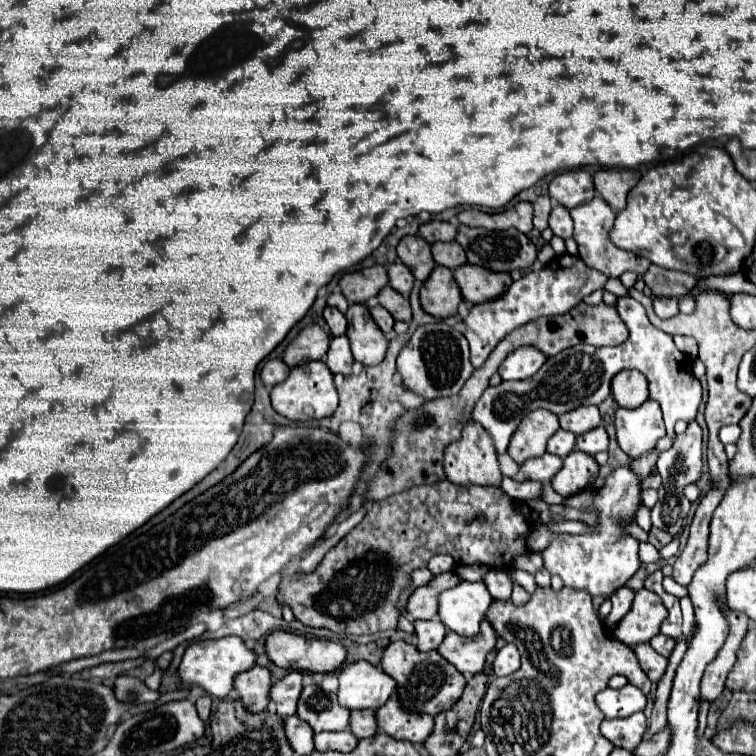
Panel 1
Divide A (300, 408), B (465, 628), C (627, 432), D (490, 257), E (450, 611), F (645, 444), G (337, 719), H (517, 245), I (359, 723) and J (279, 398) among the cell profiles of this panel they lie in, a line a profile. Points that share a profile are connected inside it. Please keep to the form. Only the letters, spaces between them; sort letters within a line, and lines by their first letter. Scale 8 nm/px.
A J
B E
C F
D H
G
I

